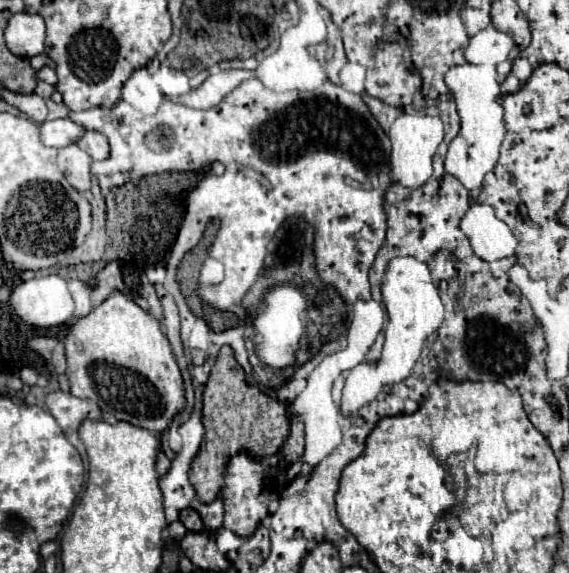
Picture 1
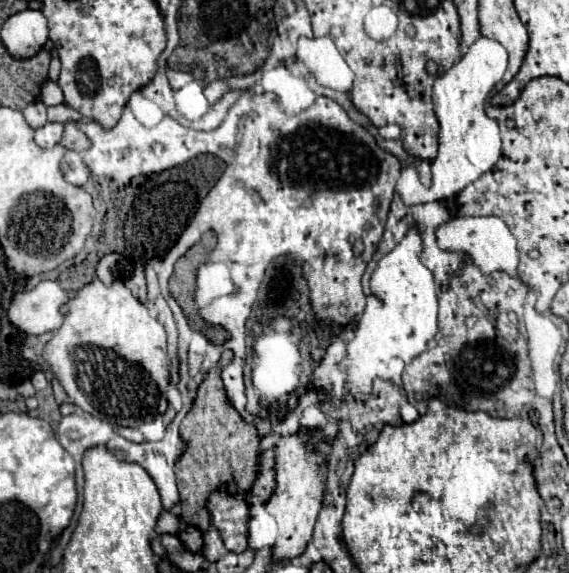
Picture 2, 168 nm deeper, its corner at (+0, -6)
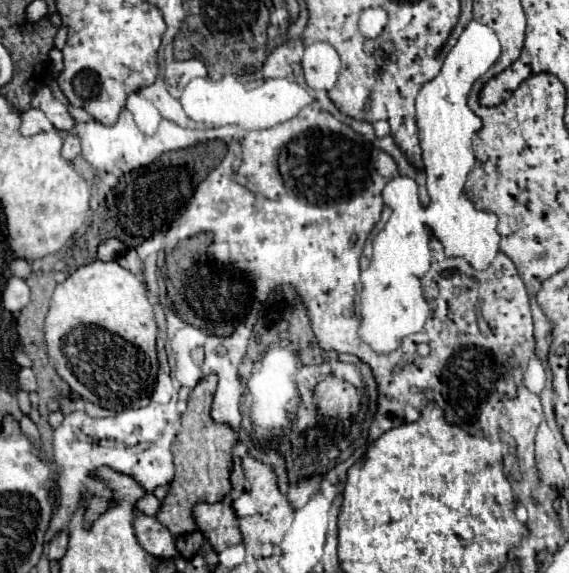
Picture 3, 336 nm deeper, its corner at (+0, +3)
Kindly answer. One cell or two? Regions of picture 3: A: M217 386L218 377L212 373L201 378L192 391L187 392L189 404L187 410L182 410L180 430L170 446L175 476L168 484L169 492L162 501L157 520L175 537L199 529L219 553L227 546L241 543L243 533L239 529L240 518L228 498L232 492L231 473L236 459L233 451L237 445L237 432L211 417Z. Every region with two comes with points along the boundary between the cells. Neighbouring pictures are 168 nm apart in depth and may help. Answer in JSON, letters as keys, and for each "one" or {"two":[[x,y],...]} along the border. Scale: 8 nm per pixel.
{"A":{"two":[[227,498],[214,502],[199,501],[192,508],[192,516],[198,528]]}}

